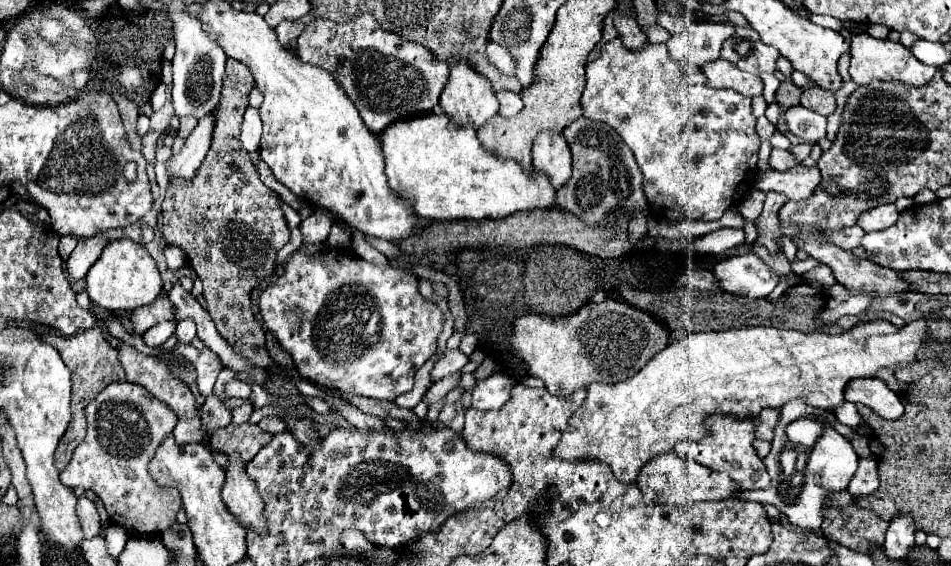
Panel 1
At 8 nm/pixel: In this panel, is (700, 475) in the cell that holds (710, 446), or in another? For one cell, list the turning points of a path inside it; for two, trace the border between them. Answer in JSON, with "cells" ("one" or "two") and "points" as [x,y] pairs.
{"cells":"two","points":[[673,451],[680,458],[699,462],[716,472],[725,472],[739,486],[740,490]]}

